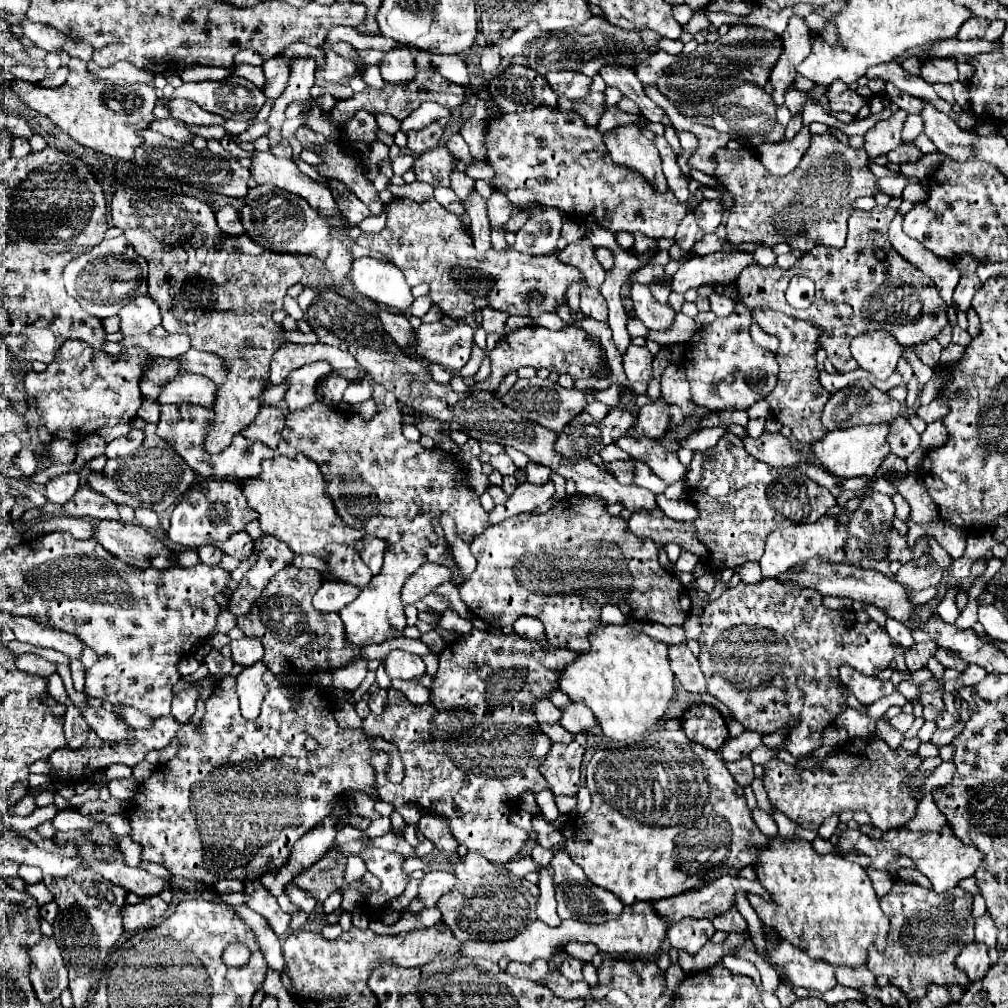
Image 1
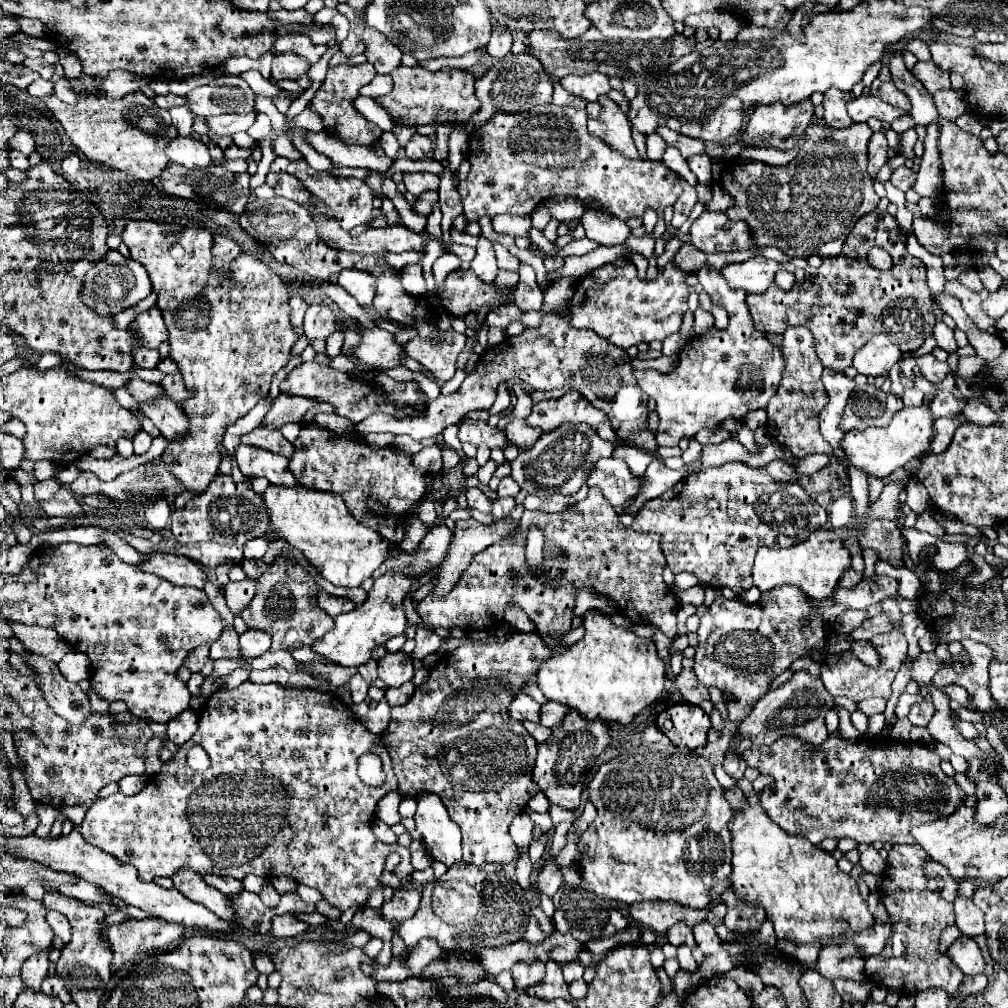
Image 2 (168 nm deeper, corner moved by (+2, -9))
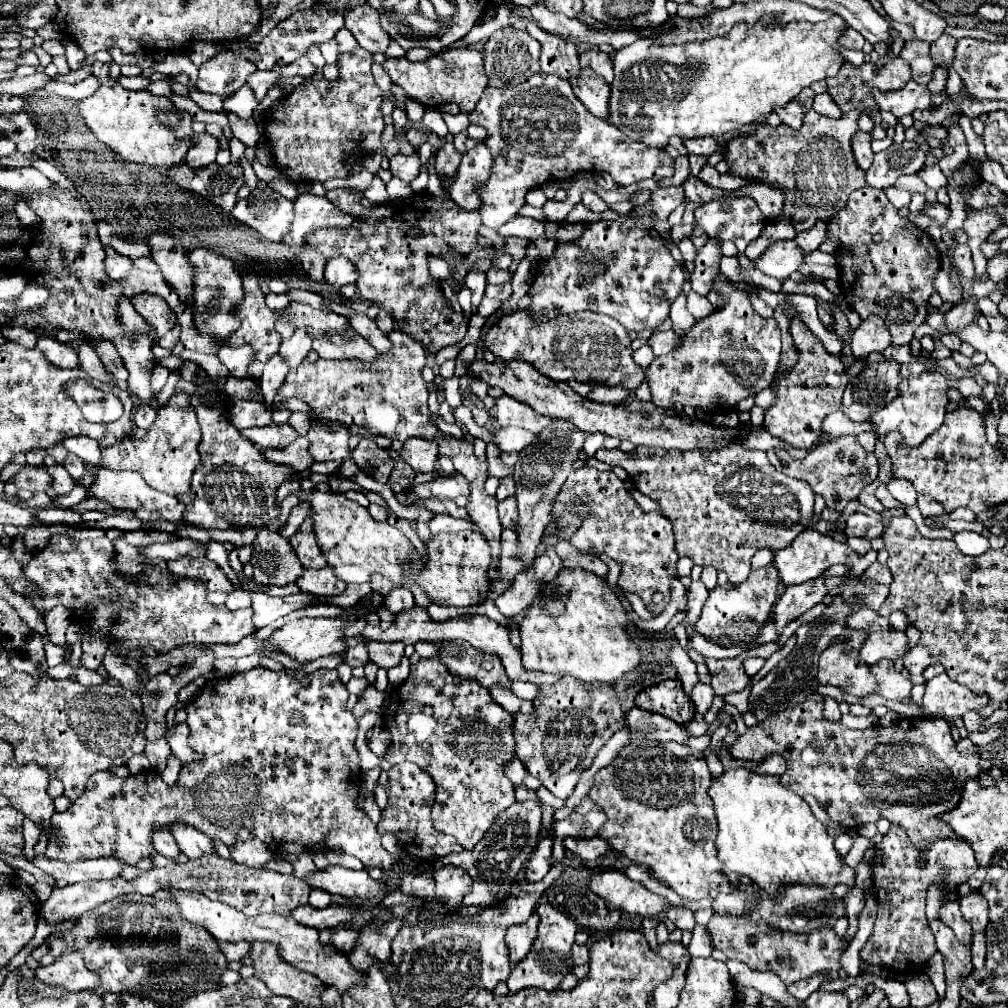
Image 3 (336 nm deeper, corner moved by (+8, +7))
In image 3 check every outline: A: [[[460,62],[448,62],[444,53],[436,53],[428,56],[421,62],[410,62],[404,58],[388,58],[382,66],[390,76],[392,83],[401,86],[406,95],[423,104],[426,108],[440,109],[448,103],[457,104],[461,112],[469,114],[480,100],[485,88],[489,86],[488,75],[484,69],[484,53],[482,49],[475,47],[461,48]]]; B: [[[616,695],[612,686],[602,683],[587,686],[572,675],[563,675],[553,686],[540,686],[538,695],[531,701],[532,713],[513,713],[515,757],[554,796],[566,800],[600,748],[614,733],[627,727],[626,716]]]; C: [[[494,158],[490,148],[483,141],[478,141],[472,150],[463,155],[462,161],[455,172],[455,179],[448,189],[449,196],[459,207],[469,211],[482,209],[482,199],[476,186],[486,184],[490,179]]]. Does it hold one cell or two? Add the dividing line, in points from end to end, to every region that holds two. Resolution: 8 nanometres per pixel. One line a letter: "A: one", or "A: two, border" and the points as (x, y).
A: one
B: one
C: one

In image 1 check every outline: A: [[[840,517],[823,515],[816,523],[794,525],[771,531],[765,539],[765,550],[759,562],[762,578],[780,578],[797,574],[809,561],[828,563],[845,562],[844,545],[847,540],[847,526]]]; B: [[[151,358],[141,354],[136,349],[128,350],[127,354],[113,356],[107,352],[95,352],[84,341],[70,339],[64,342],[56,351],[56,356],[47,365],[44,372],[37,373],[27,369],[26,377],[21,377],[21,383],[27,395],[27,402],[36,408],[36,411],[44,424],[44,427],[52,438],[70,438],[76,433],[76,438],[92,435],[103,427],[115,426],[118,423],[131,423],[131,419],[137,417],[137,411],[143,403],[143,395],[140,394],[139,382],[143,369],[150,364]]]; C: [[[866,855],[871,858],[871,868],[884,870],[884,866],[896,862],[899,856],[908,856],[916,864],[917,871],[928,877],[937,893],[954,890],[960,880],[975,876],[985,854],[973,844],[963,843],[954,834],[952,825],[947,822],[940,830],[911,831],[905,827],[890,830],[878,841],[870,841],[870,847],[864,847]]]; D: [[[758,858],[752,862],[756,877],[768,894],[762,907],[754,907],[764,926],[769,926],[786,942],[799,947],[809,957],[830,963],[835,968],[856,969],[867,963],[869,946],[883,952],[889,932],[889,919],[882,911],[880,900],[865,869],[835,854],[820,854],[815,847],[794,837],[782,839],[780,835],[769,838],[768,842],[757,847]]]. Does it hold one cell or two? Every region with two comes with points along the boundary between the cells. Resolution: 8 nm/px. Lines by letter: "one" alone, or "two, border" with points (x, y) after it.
A: one
B: one
C: one
D: one

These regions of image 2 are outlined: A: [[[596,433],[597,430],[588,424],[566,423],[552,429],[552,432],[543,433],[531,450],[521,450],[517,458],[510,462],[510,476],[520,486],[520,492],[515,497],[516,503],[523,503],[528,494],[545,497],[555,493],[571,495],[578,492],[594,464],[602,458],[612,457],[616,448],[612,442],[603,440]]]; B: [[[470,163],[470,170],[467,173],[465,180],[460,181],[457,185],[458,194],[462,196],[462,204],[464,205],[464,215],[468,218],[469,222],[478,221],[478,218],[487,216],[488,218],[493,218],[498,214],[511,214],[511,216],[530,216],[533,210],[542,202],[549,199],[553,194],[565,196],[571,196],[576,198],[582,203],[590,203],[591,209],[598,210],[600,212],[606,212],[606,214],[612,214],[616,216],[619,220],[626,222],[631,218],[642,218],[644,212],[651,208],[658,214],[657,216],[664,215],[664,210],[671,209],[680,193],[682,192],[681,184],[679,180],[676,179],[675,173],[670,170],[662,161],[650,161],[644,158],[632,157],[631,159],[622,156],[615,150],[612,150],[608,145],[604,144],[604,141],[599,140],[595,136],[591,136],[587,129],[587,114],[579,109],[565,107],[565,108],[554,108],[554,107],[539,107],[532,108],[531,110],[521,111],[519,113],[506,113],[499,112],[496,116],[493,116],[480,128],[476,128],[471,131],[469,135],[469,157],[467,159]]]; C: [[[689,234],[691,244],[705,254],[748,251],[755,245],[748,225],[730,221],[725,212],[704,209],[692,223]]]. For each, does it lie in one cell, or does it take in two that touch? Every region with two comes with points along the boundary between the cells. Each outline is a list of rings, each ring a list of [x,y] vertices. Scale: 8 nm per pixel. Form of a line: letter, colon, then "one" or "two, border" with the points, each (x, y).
A: one
B: one
C: one

